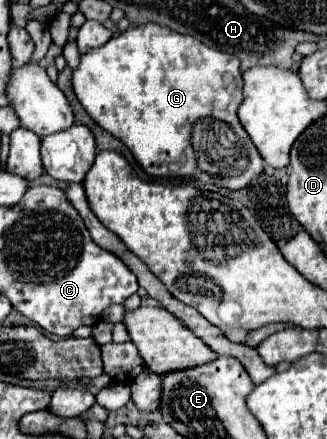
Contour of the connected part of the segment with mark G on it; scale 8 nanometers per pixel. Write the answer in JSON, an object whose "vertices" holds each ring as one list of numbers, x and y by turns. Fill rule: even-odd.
{"vertices":[[157,23,129,27,127,31,113,35,105,45,81,53,79,65,73,69,73,91,83,109,105,131,127,145,137,163,149,175,195,177,203,183,211,183,231,191,247,187,263,173,263,159,259,153,255,153,251,139,237,119,237,107,243,101,241,89,243,79,239,59,223,55,221,51,205,47,191,35,181,35]]}

